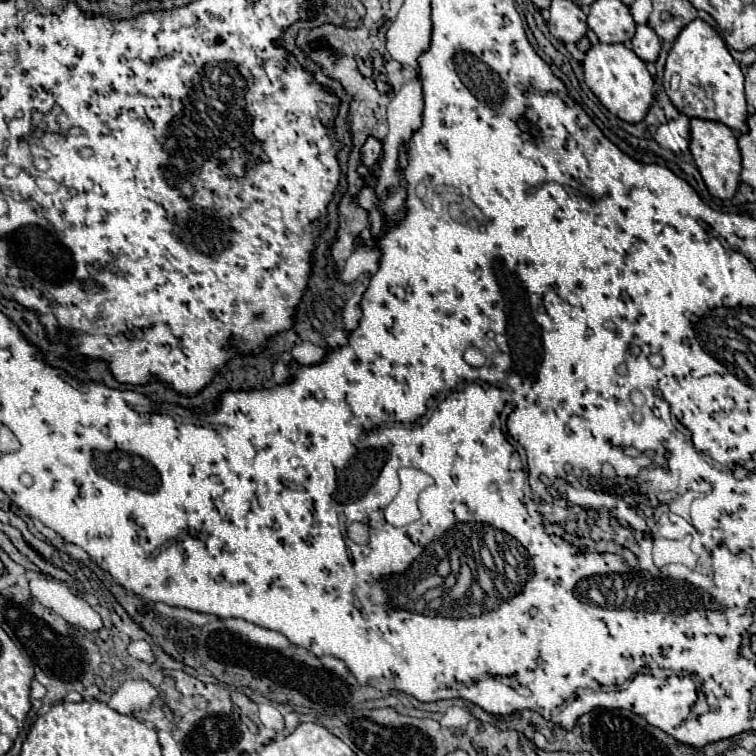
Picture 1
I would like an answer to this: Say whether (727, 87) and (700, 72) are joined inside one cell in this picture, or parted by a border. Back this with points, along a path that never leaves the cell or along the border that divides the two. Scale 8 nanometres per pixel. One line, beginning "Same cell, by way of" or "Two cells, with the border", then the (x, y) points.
Same cell, by way of (716, 73)

